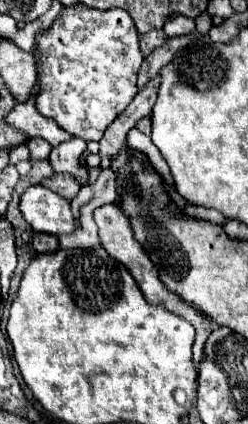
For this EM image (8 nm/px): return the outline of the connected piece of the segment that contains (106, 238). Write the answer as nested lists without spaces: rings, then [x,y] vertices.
[[[112,203],[112,205],[102,205],[102,207],[98,207],[98,209],[94,211],[94,221],[96,221],[98,231],[100,231],[102,247],[106,249],[106,253],[108,253],[112,259],[122,261],[122,263],[126,265],[126,269],[130,271],[130,275],[136,279],[138,287],[142,289],[146,301],[148,301],[148,303],[162,303],[162,305],[166,305],[166,309],[170,309],[170,311],[182,315],[184,319],[188,319],[188,321],[196,327],[196,339],[193,345],[193,363],[198,369],[199,363],[204,357],[204,343],[206,343],[206,339],[208,339],[208,335],[210,335],[210,331],[212,331],[212,329],[210,329],[210,323],[206,323],[190,305],[182,303],[182,299],[180,299],[178,295],[174,295],[172,291],[166,291],[166,287],[164,287],[162,281],[158,279],[158,269],[152,265],[152,261],[148,259],[148,255],[144,253],[144,249],[142,249],[142,247],[138,245],[138,241],[134,239],[132,229],[130,229],[130,225],[128,225],[128,219],[124,217],[124,213],[120,211],[118,205]]]

